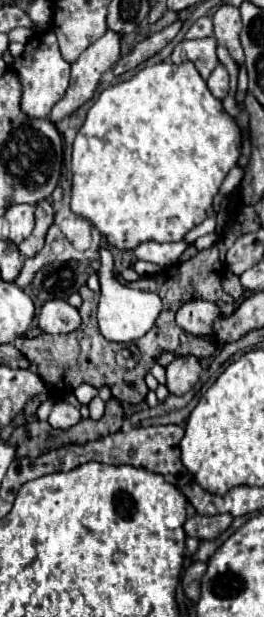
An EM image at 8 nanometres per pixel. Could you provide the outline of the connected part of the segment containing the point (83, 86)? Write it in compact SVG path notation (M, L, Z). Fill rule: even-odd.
M107 31L101 39L97 39L95 43L91 43L81 57L71 65L71 83L69 89L65 93L65 99L61 99L49 115L51 123L59 123L61 119L69 117L71 113L75 113L81 105L85 105L97 85L99 85L99 77L109 71L117 59L119 59L119 35L113 31Z

